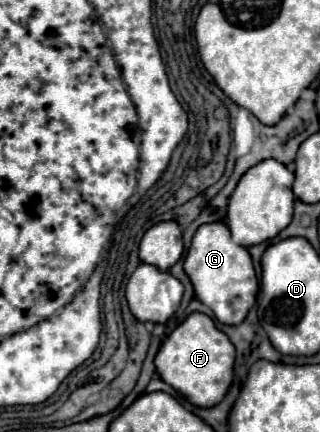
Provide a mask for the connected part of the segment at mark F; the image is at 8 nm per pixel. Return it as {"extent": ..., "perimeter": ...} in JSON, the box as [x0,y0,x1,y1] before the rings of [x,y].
{"extent":[154,313,234,407],"perimeter":[[[192,313],[162,343],[154,363],[156,363],[156,371],[162,377],[162,381],[174,387],[192,405],[214,407],[224,399],[234,379],[234,373],[232,373],[234,345],[220,329],[216,329],[214,321],[208,315]]]}

